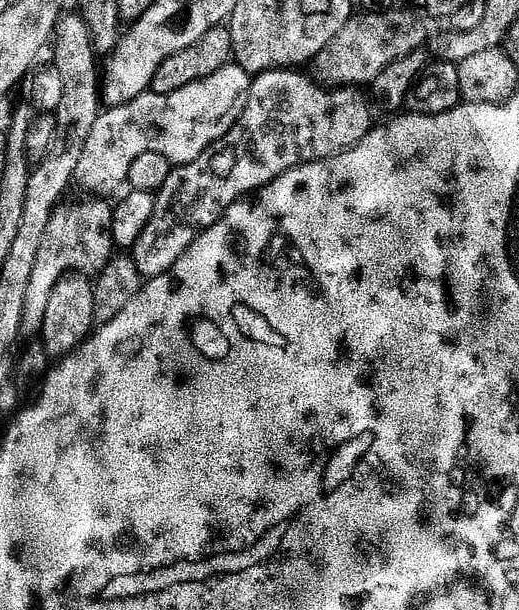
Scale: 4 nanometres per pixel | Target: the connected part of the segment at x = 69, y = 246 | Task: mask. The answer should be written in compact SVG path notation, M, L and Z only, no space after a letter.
M87 198L78 204L62 203L53 212L51 222L47 222L47 232L39 242L39 254L35 257L35 266L31 269L31 282L27 282L27 298L23 302L21 331L25 336L36 337L43 326L47 314L47 302L51 302L51 290L67 274L84 274L96 277L114 259L113 214L108 199Z

